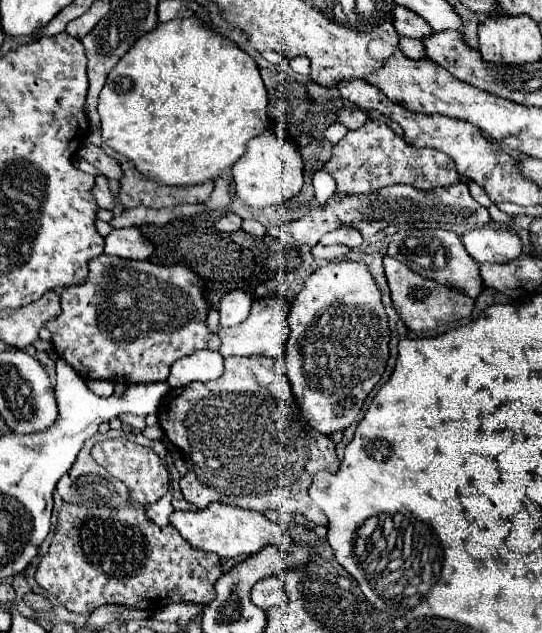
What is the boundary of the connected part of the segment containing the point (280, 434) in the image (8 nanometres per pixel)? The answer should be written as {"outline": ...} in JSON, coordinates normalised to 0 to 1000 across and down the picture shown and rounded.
{"outline":[[[419,564],[415,586],[397,602],[356,602],[334,618],[315,615],[297,637],[293,671],[301,675],[308,694],[327,703],[345,722],[345,747],[334,754],[330,766],[341,791],[356,795],[363,804],[378,804],[393,791],[404,791],[463,807],[552,807],[570,823],[603,829],[603,817],[570,788],[566,773],[589,744],[618,747],[625,741],[618,700],[603,687],[574,678],[555,659],[552,643],[537,624],[526,577],[515,567],[504,570],[496,564]]]}

